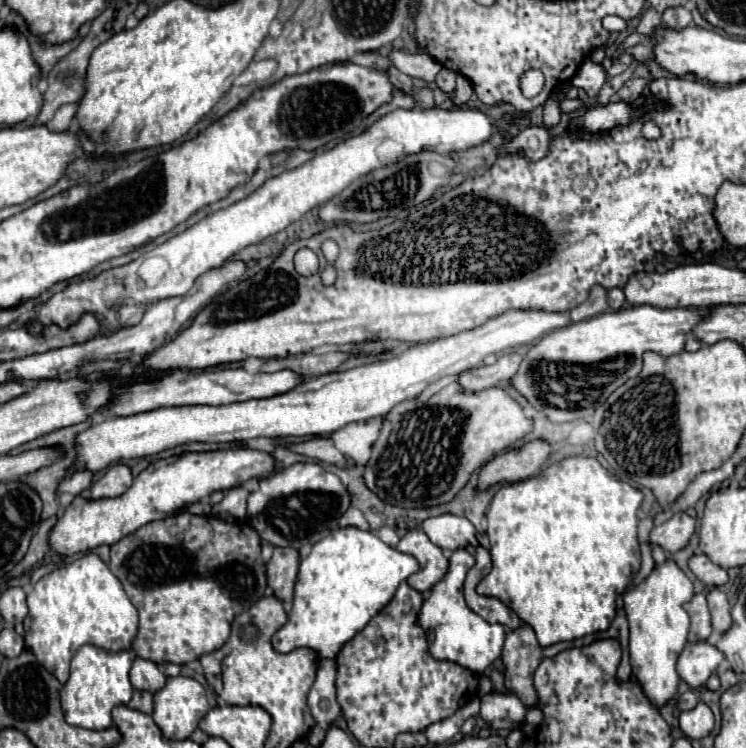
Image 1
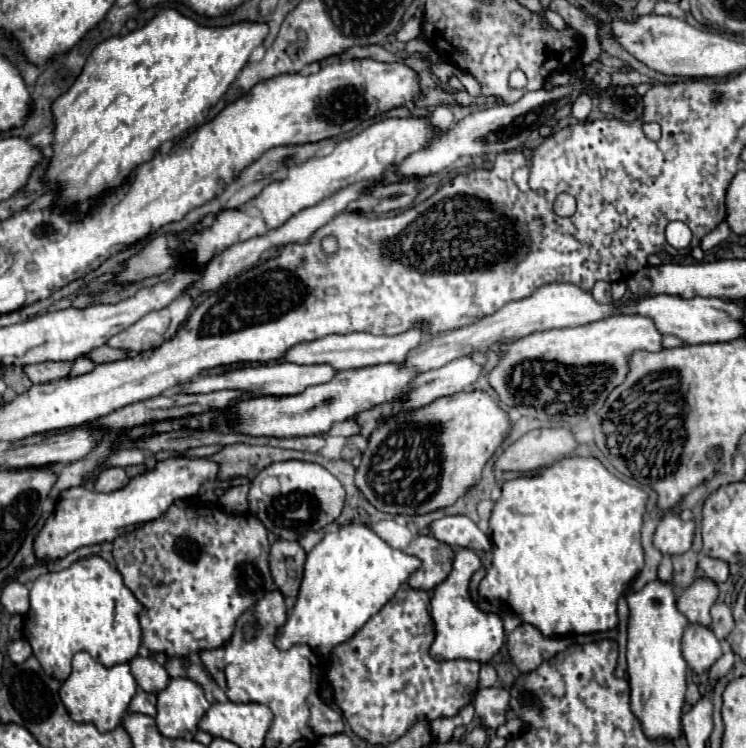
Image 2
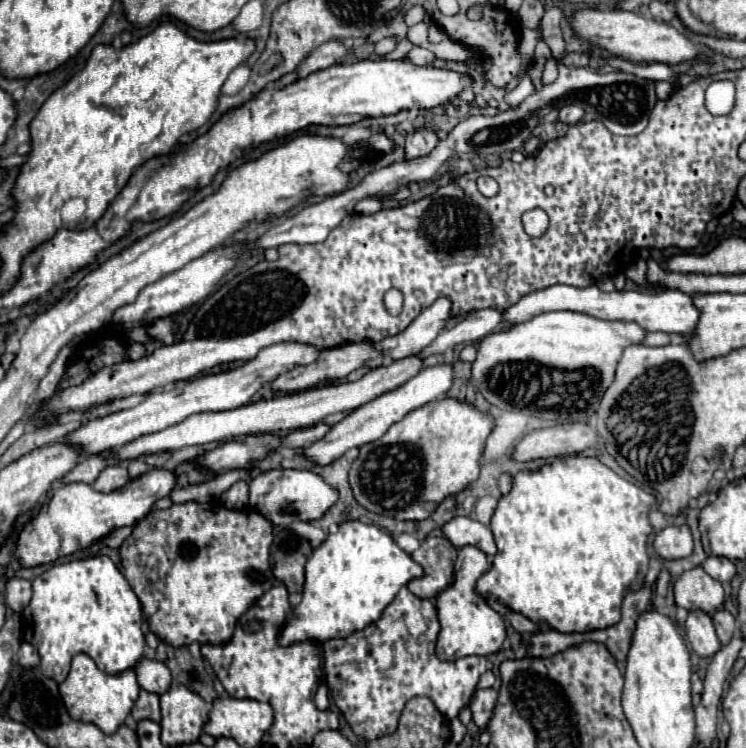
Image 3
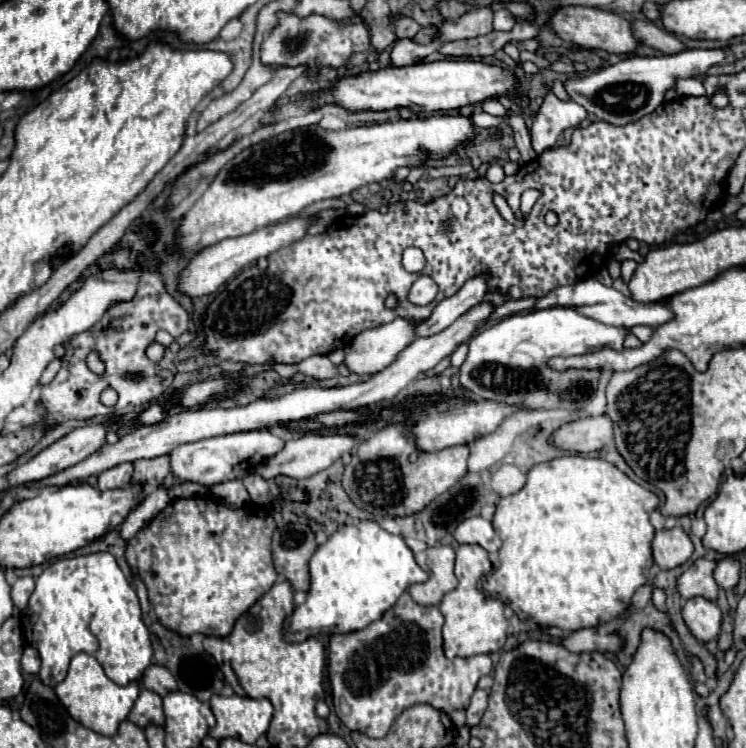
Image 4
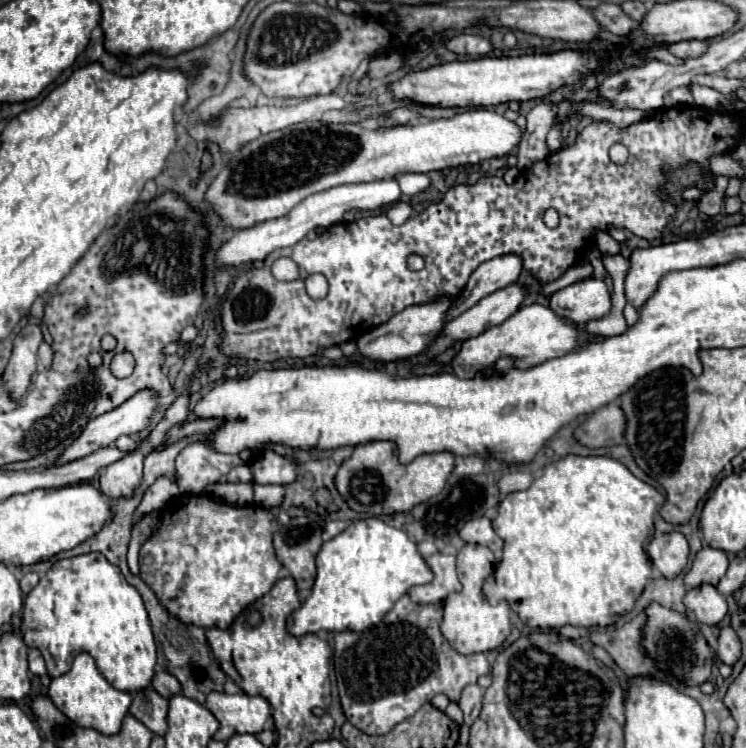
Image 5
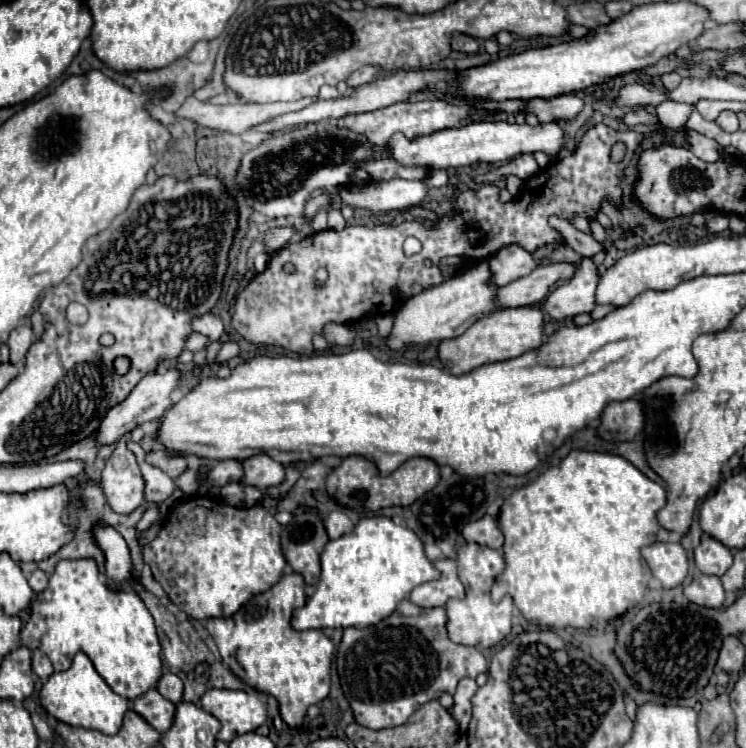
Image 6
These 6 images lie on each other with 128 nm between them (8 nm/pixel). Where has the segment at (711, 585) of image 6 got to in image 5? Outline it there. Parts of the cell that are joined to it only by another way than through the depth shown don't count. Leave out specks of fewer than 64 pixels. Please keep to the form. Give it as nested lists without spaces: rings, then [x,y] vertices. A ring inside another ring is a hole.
[[[702,584],[698,588],[688,590],[684,596],[684,606],[694,612],[700,624],[708,624],[708,626],[718,624],[728,612],[726,598],[710,584]]]

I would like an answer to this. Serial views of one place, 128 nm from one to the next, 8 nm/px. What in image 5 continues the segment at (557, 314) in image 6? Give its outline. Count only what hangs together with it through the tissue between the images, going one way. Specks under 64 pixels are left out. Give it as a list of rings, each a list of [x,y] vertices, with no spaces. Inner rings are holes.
[[[586,278],[554,292],[550,298],[550,308],[558,316],[584,326],[590,320],[600,320],[610,314],[610,290],[602,280]]]

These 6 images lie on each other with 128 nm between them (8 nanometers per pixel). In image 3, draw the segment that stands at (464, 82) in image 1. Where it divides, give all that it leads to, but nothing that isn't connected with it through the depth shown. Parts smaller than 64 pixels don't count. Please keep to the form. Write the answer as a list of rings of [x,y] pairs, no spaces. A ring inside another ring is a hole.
[[[418,128],[406,136],[406,158],[428,154],[438,142],[438,134],[432,128]]]

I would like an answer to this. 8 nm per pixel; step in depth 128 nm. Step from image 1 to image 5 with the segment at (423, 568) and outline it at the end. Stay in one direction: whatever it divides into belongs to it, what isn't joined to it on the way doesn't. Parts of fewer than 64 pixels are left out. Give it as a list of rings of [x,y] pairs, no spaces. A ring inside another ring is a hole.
[[[432,554],[426,558],[426,564],[434,572],[434,580],[424,586],[410,588],[410,598],[416,604],[430,604],[430,602],[442,602],[448,594],[460,592],[460,582],[456,576],[456,558],[452,554]]]

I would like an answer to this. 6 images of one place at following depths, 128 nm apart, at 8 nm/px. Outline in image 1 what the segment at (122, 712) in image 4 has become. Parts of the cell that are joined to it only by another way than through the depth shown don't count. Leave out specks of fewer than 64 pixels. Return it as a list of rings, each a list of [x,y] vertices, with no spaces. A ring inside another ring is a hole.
[[[86,644],[82,646],[76,656],[72,658],[70,666],[70,678],[60,690],[60,700],[62,700],[62,710],[72,726],[80,728],[90,728],[90,730],[104,730],[112,726],[112,708],[118,704],[128,704],[132,698],[132,684],[128,678],[132,664],[132,656],[128,650],[120,652],[106,652],[98,646]]]

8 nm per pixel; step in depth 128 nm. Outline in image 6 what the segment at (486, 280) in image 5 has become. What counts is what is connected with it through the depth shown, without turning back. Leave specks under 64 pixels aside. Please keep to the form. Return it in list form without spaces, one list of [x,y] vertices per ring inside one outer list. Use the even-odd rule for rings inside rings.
[[[512,244],[508,248],[502,248],[498,254],[494,254],[490,258],[490,264],[492,264],[492,280],[504,286],[510,284],[512,280],[530,274],[538,266],[538,260],[534,258],[534,254]]]

